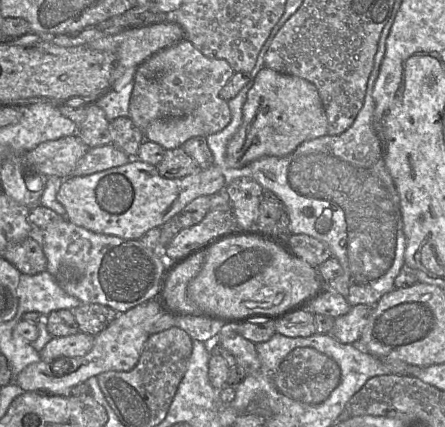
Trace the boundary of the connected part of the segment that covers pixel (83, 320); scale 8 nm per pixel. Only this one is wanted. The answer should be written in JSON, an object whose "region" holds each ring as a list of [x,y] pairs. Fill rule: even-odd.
{"region":[[[82,303],[70,311],[78,324],[79,330],[92,336],[104,330],[119,315],[111,307],[98,303]]]}

